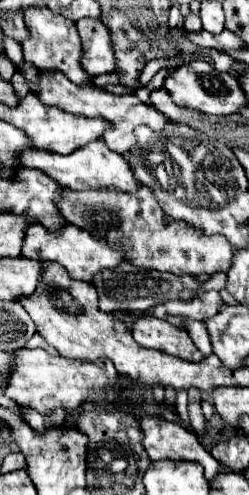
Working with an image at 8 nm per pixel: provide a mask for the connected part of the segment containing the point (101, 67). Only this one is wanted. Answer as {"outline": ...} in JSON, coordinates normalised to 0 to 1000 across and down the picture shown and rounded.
{"outline":[[[369,36],[313,40],[305,57],[329,77],[329,97],[337,97],[337,121],[329,121],[337,141],[361,154],[458,145],[466,117],[450,101],[442,61],[402,40],[369,40]]]}

